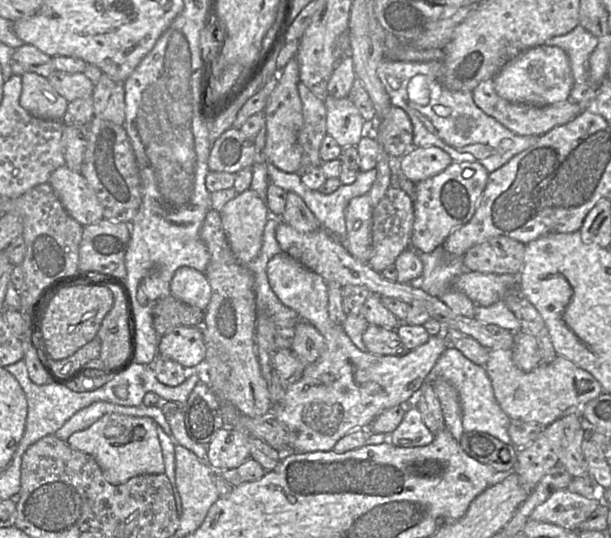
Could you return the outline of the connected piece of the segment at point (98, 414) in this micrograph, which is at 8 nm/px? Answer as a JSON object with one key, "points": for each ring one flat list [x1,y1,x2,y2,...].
{"points":[[97,401,89,406,81,409,68,419,64,425,55,432,55,436,66,441,73,433,84,430,91,426,94,422,100,419,105,414,117,413,133,417,147,417,146,415,133,415,125,412,125,409,115,406,109,402]]}

